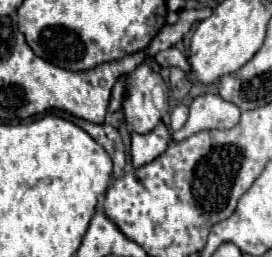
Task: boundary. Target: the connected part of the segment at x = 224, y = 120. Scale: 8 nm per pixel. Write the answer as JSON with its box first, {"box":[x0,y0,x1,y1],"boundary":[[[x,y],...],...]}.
{"box":[172,93,240,141],"boundary":[[[204,93],[200,97],[196,97],[192,103],[190,103],[190,117],[186,121],[186,125],[178,131],[178,133],[172,133],[172,141],[184,141],[188,137],[192,137],[194,133],[198,131],[204,131],[204,129],[232,129],[240,123],[240,107],[230,103],[230,101],[224,101],[220,95],[212,95],[212,93]]]}

